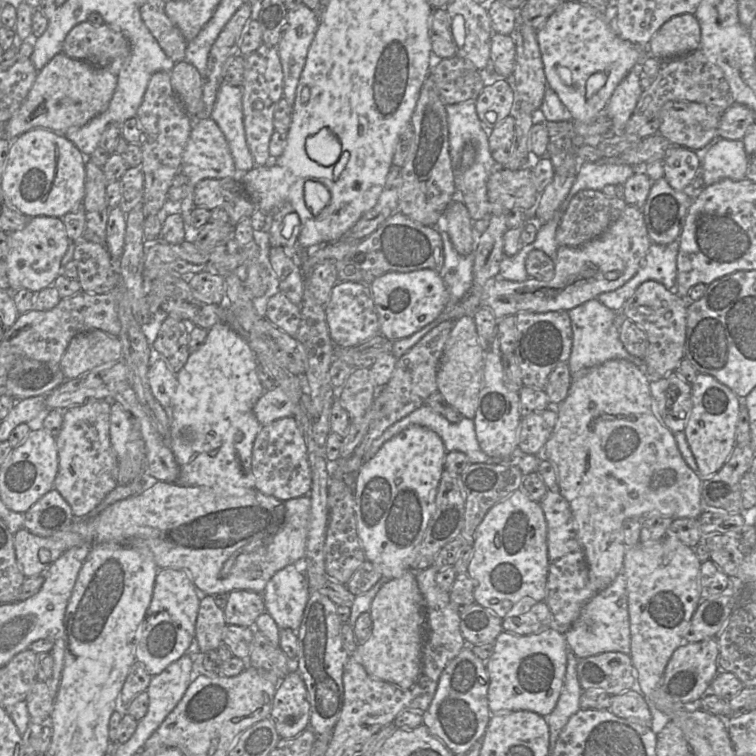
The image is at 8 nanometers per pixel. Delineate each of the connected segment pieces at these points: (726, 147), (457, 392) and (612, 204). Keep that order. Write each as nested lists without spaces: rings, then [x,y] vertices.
[[[717,138],[701,153],[703,185],[706,187],[723,179],[745,179],[748,159],[743,140]]]
[[[464,315],[456,319],[444,347],[436,381],[438,391],[445,400],[468,419],[474,419],[478,407],[483,385],[484,354],[485,351],[479,344],[474,317]]]
[[[585,189],[576,193],[562,214],[556,229],[558,246],[578,247],[602,235],[627,207],[624,198],[608,197],[602,191]]]

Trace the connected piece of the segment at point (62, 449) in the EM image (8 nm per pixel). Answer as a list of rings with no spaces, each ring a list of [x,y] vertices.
[[[111,399],[89,400],[63,411],[63,424],[56,438],[58,472],[54,488],[69,503],[75,519],[86,518],[106,495],[118,485],[118,458],[110,440]]]

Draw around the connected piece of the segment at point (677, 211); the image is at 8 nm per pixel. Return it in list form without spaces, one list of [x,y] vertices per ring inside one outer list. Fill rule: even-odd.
[[[665,177],[652,182],[642,212],[652,243],[667,245],[679,239],[691,203],[690,191],[673,189]]]

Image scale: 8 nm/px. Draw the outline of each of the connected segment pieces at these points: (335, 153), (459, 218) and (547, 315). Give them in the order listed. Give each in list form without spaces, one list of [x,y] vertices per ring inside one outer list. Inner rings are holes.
[[[322,128],[306,140],[308,157],[321,166],[334,165],[342,154],[339,139],[328,128]]]
[[[453,199],[444,214],[433,226],[438,232],[445,230],[455,248],[461,255],[467,255],[474,251],[472,238],[472,218],[464,205],[458,199]]]
[[[567,311],[519,312],[516,316],[517,347],[514,351],[524,386],[544,390],[548,377],[561,362],[568,362],[573,332]]]

